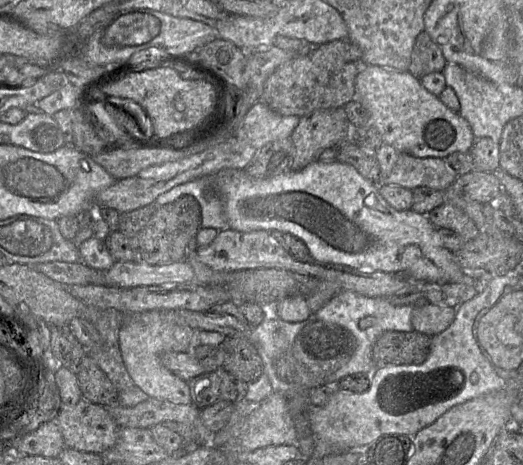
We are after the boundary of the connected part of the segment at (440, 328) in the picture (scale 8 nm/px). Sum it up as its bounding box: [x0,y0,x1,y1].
[411,304,456,337]

